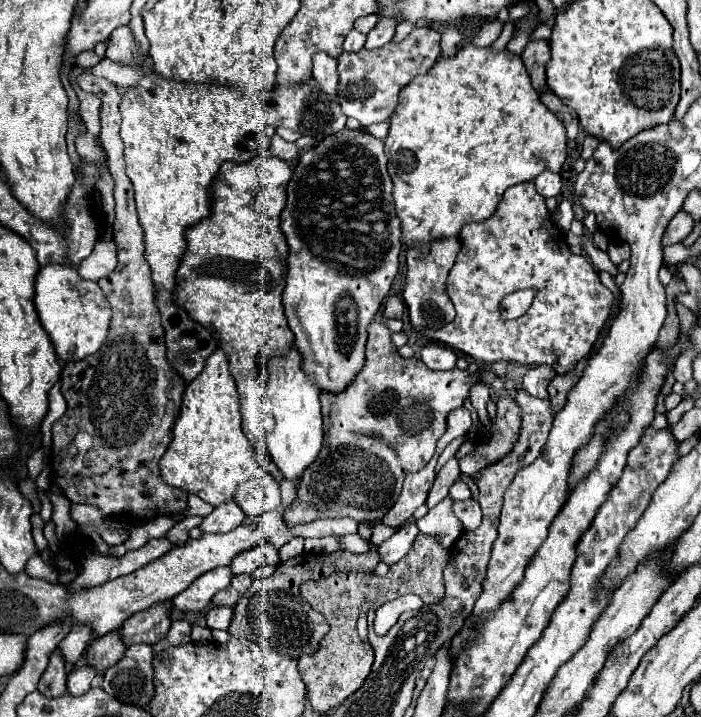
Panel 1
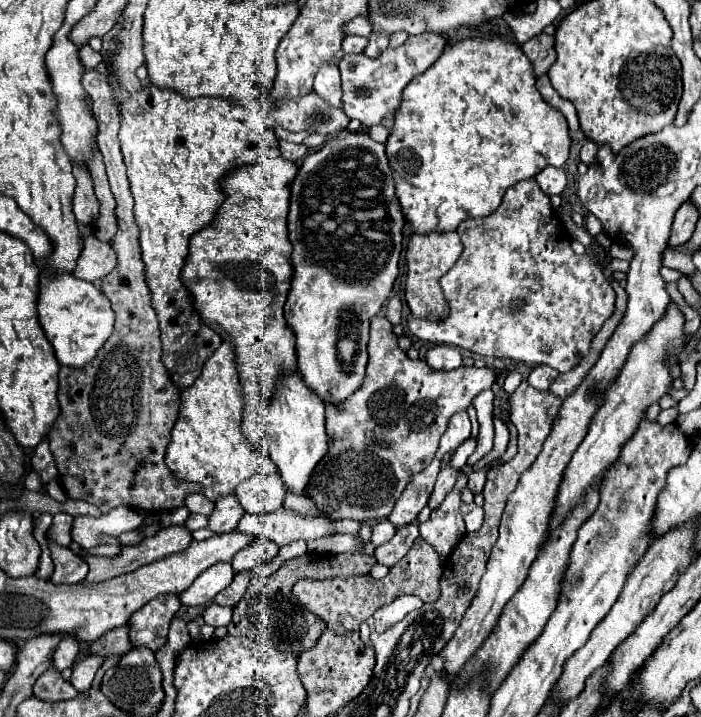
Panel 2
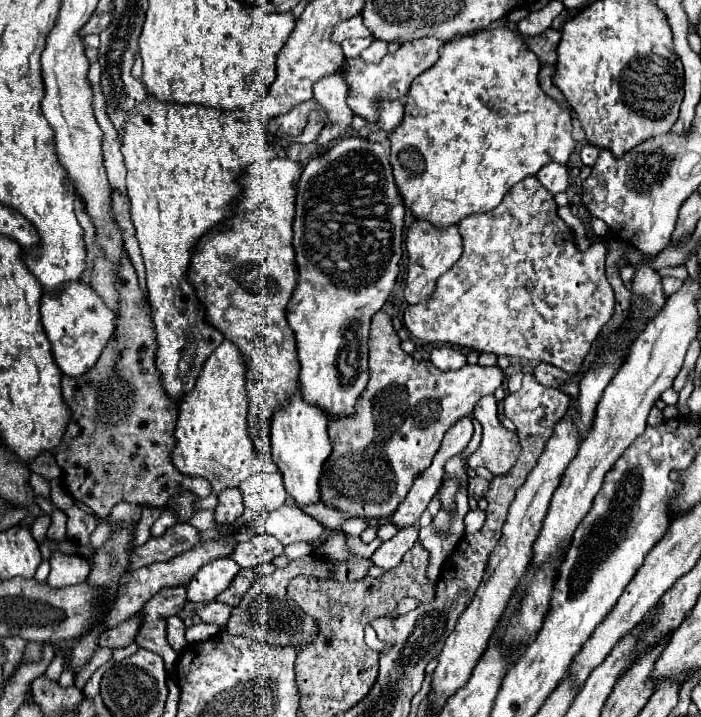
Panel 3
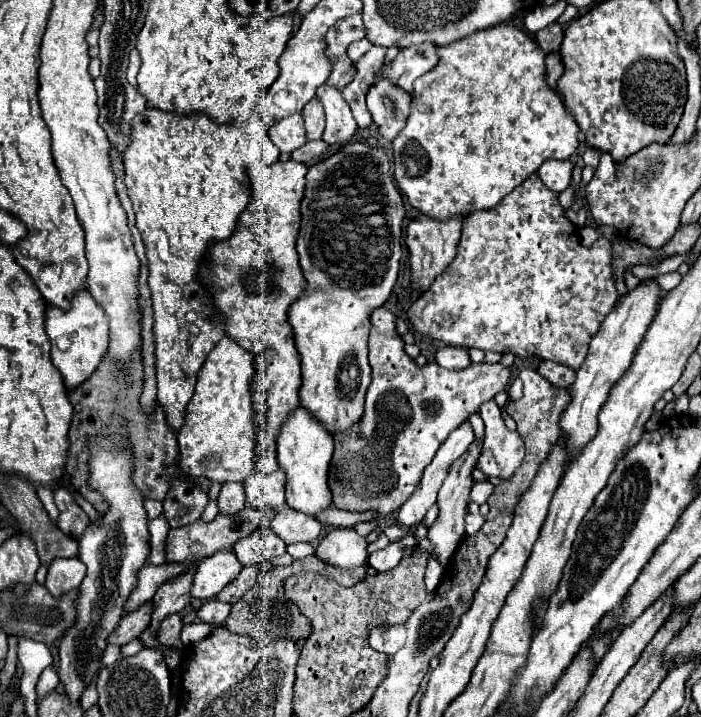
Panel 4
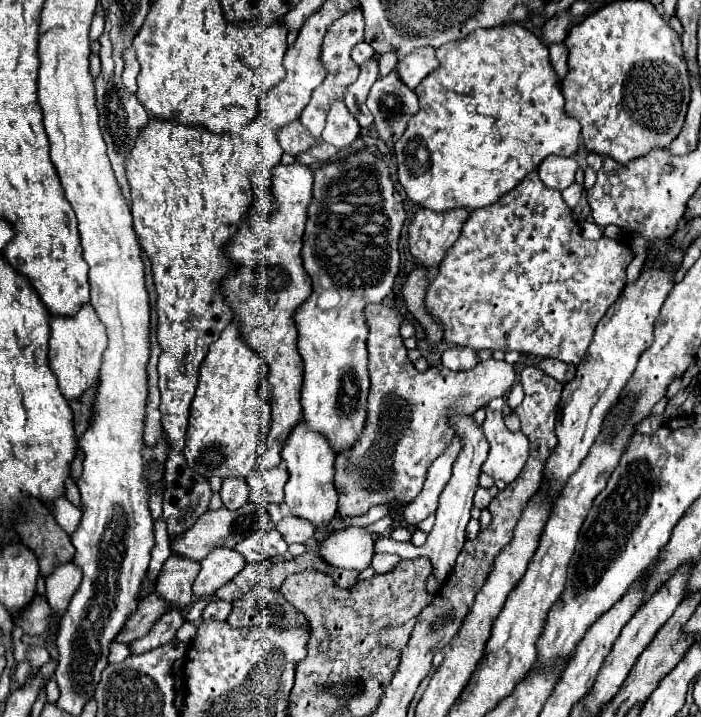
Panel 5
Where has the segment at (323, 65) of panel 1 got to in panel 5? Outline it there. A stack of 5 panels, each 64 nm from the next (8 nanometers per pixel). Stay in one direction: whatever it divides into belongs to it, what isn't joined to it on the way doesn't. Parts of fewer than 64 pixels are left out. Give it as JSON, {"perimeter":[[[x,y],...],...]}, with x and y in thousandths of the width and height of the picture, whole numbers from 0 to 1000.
{"perimeter":[[[476,142],[465,165],[459,195],[479,206],[496,206],[511,195],[511,190],[514,190],[514,173],[496,156],[491,142]]]}

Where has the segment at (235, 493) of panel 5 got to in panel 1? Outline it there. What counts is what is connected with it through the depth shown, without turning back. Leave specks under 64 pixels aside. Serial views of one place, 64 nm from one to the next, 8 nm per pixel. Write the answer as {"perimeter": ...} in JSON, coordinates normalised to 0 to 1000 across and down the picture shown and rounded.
{"perimeter":[[[334,697],[322,700],[322,703],[314,703],[302,711],[302,717],[297,717],[288,728],[288,742],[328,742],[334,739],[337,734],[345,731],[345,725],[351,722],[351,717],[345,714],[345,709],[340,709],[340,703]]]}

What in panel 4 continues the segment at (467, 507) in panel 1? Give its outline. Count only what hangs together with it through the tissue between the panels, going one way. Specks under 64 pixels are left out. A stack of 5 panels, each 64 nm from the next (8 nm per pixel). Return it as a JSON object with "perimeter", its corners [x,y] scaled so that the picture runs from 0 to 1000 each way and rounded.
{"perimeter":[[[668,717],[665,720],[665,745],[679,745],[690,731],[690,722],[685,717]]]}

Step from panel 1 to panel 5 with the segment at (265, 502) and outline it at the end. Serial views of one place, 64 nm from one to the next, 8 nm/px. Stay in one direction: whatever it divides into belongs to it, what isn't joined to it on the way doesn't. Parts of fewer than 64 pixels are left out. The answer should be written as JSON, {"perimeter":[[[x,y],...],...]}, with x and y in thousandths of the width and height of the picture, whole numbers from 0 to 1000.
{"perimeter":[[[399,647],[388,656],[359,656],[357,664],[351,664],[351,672],[357,678],[357,697],[365,703],[377,700],[394,700],[402,703],[402,681],[408,675],[408,650]]]}

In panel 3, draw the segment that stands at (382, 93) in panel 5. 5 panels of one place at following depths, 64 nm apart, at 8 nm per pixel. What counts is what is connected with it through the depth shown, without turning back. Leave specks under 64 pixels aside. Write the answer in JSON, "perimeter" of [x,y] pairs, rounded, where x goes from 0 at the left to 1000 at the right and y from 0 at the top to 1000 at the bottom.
{"perimeter":[[[548,139],[539,145],[539,173],[551,187],[559,187],[576,165],[576,142],[573,139]]]}

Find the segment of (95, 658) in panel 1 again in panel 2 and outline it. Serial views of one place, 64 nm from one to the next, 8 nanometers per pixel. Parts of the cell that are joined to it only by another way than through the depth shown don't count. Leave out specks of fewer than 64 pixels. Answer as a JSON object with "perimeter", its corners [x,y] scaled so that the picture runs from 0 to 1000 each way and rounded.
{"perimeter":[[[177,870],[171,876],[163,876],[143,887],[143,893],[134,893],[128,898],[128,912],[143,912],[143,915],[160,915],[160,912],[180,912],[188,907],[185,898],[185,870]]]}

